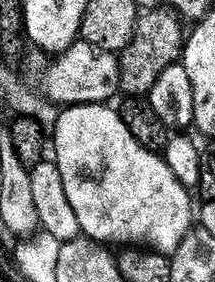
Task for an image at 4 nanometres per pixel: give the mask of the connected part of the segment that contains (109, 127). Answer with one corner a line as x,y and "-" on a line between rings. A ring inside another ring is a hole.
83,102
80,106
68,106
59,109
58,119
54,122
54,134
52,130
52,161
58,166
60,179
63,180
64,196
68,198
73,212
76,214
78,229
85,237
99,243
122,242
118,244
141,244
143,247
157,250
160,254
169,255
182,243
182,237
192,228
190,222
190,194
191,191
176,180
172,168
168,168
165,157
161,153
147,150
145,146
136,141
132,132
126,126
126,119
121,113
113,110
113,105
99,104
97,102

